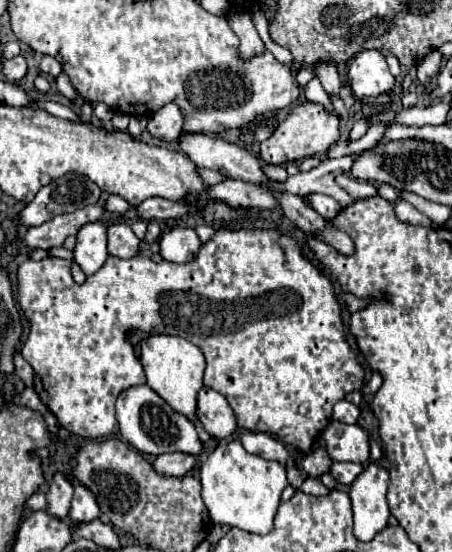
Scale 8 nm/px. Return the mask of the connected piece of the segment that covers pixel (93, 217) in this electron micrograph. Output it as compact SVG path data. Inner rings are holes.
M103 192L103 198L99 198L99 202L95 206L85 206L83 210L75 210L71 214L61 214L59 218L53 218L51 222L45 222L43 226L29 228L29 232L25 234L23 242L29 248L43 248L43 250L51 250L51 248L63 246L63 240L67 236L75 236L77 230L83 224L101 220L101 216L105 214L107 198L109 198L109 194Z

